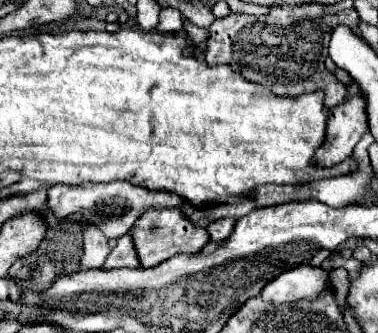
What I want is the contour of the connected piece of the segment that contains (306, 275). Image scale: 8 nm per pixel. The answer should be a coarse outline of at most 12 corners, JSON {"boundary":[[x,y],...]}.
{"boundary":[[310,264],[266,284],[272,304],[316,298],[330,288],[328,270]]}

